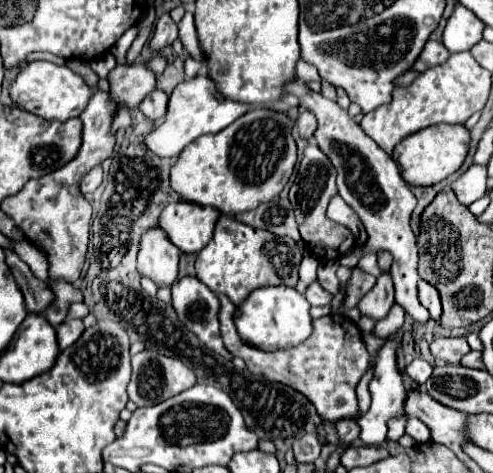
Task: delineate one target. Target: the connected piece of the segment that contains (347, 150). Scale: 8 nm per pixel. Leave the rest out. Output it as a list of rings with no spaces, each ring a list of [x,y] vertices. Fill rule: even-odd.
[[[297,77],[285,85],[287,93],[293,93],[299,97],[299,105],[315,113],[319,127],[315,131],[315,141],[321,147],[321,151],[331,159],[331,163],[337,169],[337,189],[343,201],[355,209],[359,215],[369,239],[363,249],[355,247],[351,249],[351,257],[341,257],[339,263],[345,267],[355,267],[361,259],[363,251],[389,251],[393,255],[393,281],[395,281],[395,303],[405,309],[409,317],[417,323],[425,323],[429,319],[427,309],[417,299],[417,245],[415,235],[409,227],[411,211],[417,203],[415,195],[411,193],[409,185],[403,181],[397,163],[371,139],[363,133],[363,129],[349,117],[345,109],[341,109],[337,103],[325,99],[323,95],[317,95],[315,91],[307,89],[305,83]]]

